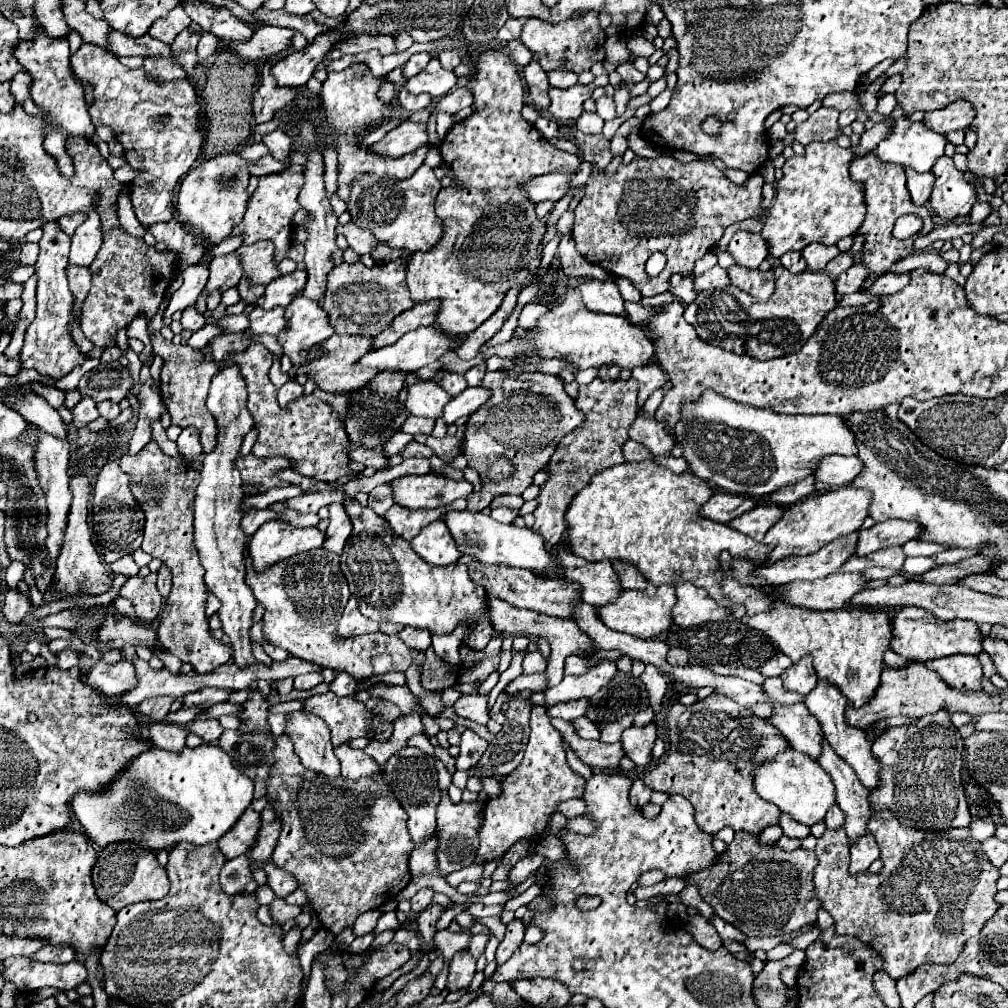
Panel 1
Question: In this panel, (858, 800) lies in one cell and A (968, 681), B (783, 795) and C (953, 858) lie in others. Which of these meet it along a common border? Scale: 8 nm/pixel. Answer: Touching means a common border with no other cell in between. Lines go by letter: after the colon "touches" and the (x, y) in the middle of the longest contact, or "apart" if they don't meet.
A: apart
B: touches (829, 778)
C: touches (846, 834)

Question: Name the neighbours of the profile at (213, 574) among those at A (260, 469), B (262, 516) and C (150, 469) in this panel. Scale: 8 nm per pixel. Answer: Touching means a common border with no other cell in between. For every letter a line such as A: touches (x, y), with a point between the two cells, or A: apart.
A: touches (238, 468)
B: touches (241, 527)
C: touches (193, 536)

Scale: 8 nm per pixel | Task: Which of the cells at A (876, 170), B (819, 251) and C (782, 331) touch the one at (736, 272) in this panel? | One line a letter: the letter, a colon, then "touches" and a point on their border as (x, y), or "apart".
A: apart
B: apart
C: touches (754, 296)

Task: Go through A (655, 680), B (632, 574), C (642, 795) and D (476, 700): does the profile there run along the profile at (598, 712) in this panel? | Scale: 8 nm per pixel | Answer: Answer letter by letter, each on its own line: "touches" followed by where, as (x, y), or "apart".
A: touches (645, 691)
B: apart
C: apart
D: apart

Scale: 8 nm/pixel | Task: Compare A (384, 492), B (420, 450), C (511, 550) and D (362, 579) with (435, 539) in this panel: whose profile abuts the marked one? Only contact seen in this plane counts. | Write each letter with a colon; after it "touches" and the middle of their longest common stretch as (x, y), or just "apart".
A: apart
B: apart
C: touches (452, 536)
D: touches (425, 560)

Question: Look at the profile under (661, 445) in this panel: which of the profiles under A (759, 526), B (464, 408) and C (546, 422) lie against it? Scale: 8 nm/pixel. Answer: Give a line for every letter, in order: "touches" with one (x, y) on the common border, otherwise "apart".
A: apart
B: apart
C: apart

